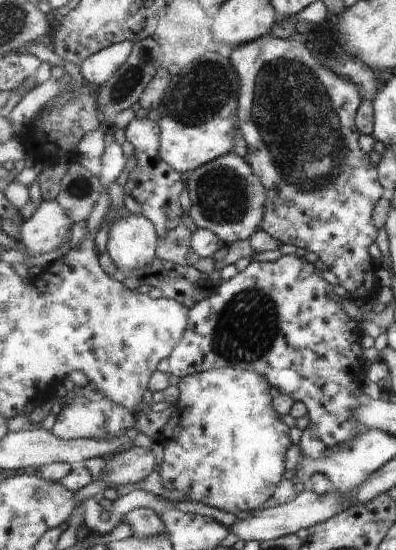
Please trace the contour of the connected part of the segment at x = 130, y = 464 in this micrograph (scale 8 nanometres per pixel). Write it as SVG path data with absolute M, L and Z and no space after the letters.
M134 446L109 460L99 480L109 483L108 488L114 488L112 485L143 482L155 472L161 459L162 453L158 446L151 449Z

